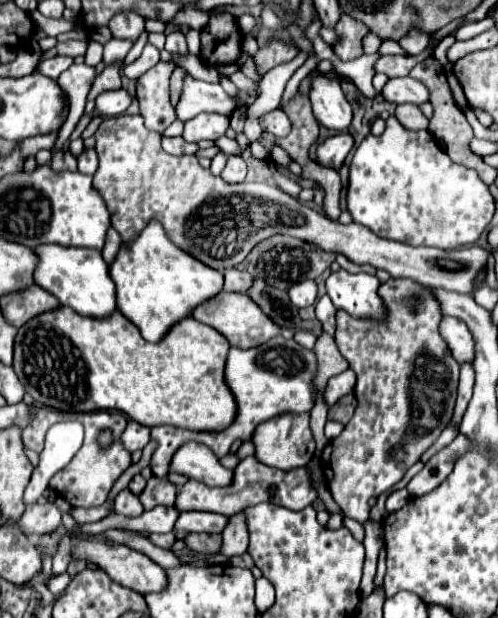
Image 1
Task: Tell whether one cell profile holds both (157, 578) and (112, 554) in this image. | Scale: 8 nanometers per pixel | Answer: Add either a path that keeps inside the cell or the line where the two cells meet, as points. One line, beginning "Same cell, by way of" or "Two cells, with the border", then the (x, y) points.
Same cell, by way of (136, 560), (107, 559)

